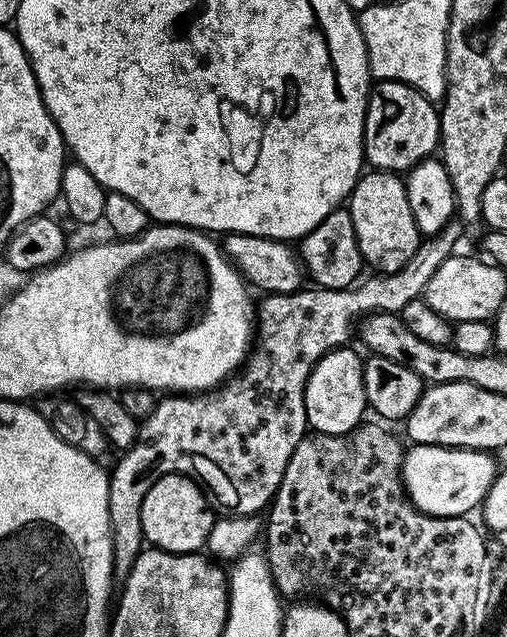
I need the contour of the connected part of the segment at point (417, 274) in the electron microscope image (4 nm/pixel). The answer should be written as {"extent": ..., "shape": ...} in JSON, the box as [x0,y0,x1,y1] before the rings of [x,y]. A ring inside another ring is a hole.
{"extent":[107,218,463,582],"shape":[[[454,218],[439,234],[422,239],[415,254],[411,254],[407,266],[403,266],[398,272],[373,274],[370,280],[362,279],[351,288],[305,286],[301,291],[291,294],[266,295],[262,299],[265,301],[256,305],[255,339],[243,367],[236,375],[208,392],[165,394],[154,403],[151,414],[140,421],[136,442],[120,453],[121,461],[111,468],[107,514],[113,547],[114,581],[124,582],[131,574],[131,566],[135,566],[135,558],[139,558],[143,548],[141,503],[147,490],[151,490],[151,486],[155,486],[159,478],[174,474],[192,476],[212,493],[216,507],[221,507],[221,512],[225,514],[256,517],[260,508],[261,511],[268,509],[274,494],[279,490],[279,482],[283,482],[283,470],[287,470],[287,462],[291,462],[295,446],[299,446],[301,439],[307,435],[307,378],[319,358],[323,358],[338,345],[350,343],[349,324],[356,325],[371,312],[400,314],[407,302],[422,299],[427,282],[431,282],[435,270],[439,270],[439,266],[443,266],[443,262],[454,255],[456,248],[453,247],[461,240],[461,228],[463,229],[462,221]],[[321,300],[337,300],[337,328],[329,321],[329,312]]]}

